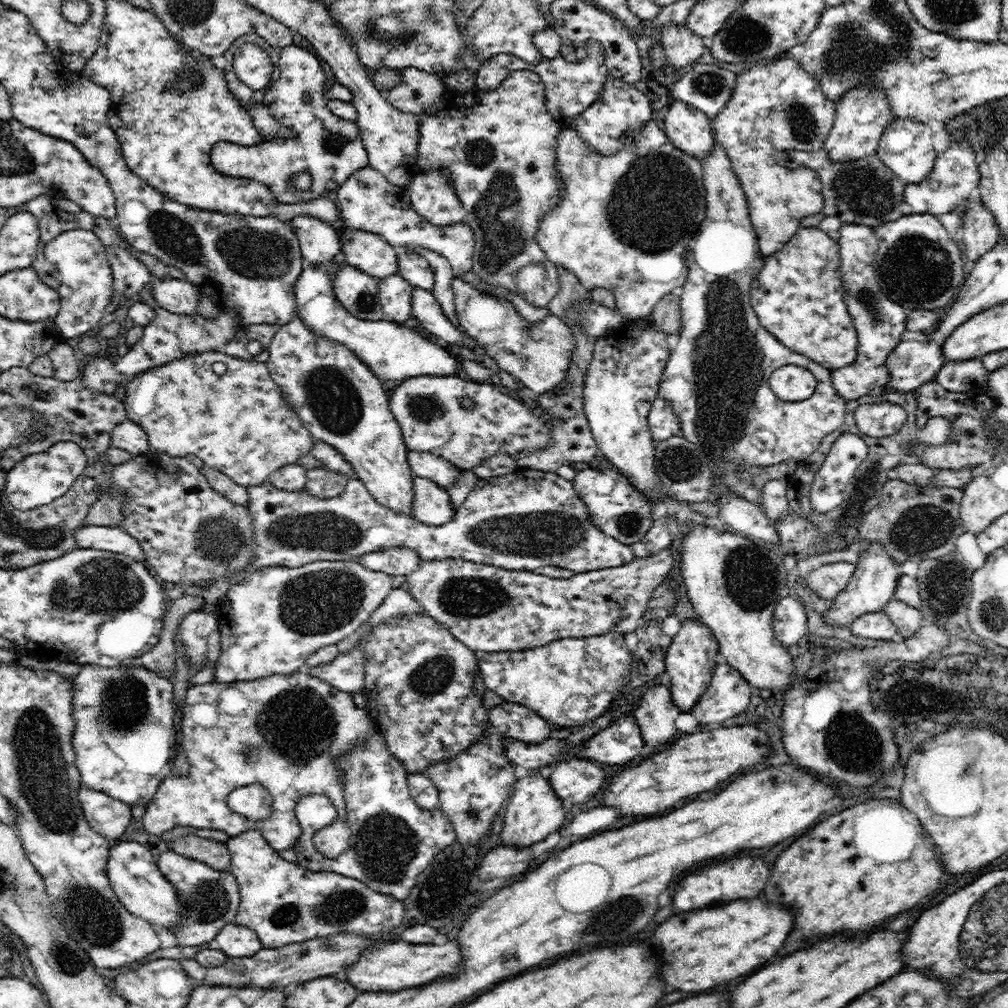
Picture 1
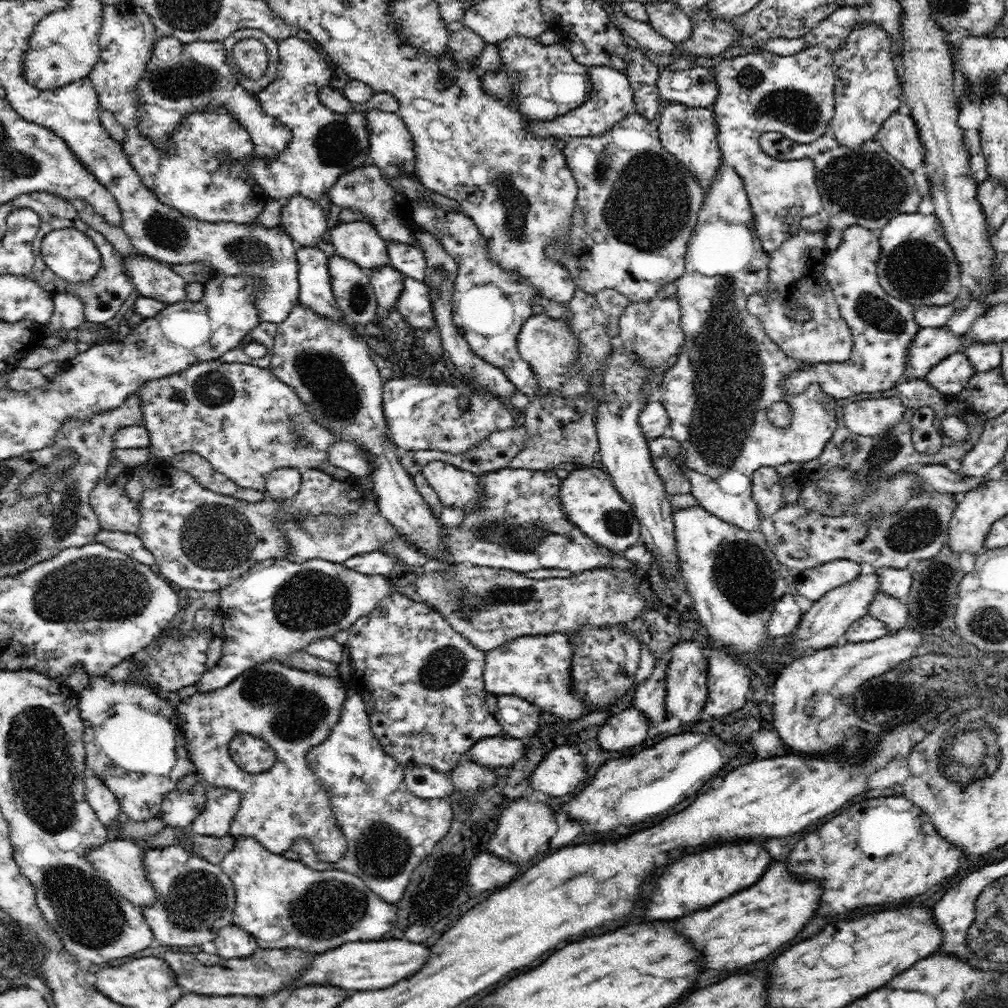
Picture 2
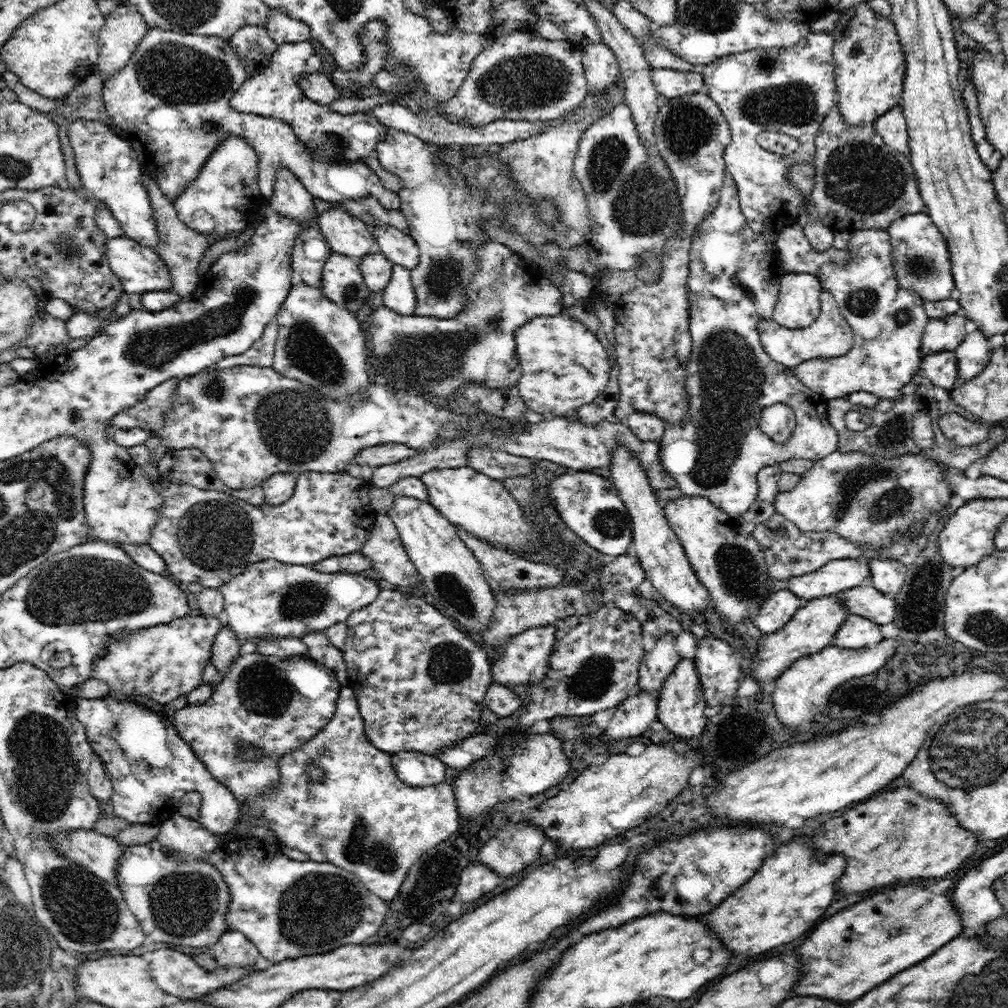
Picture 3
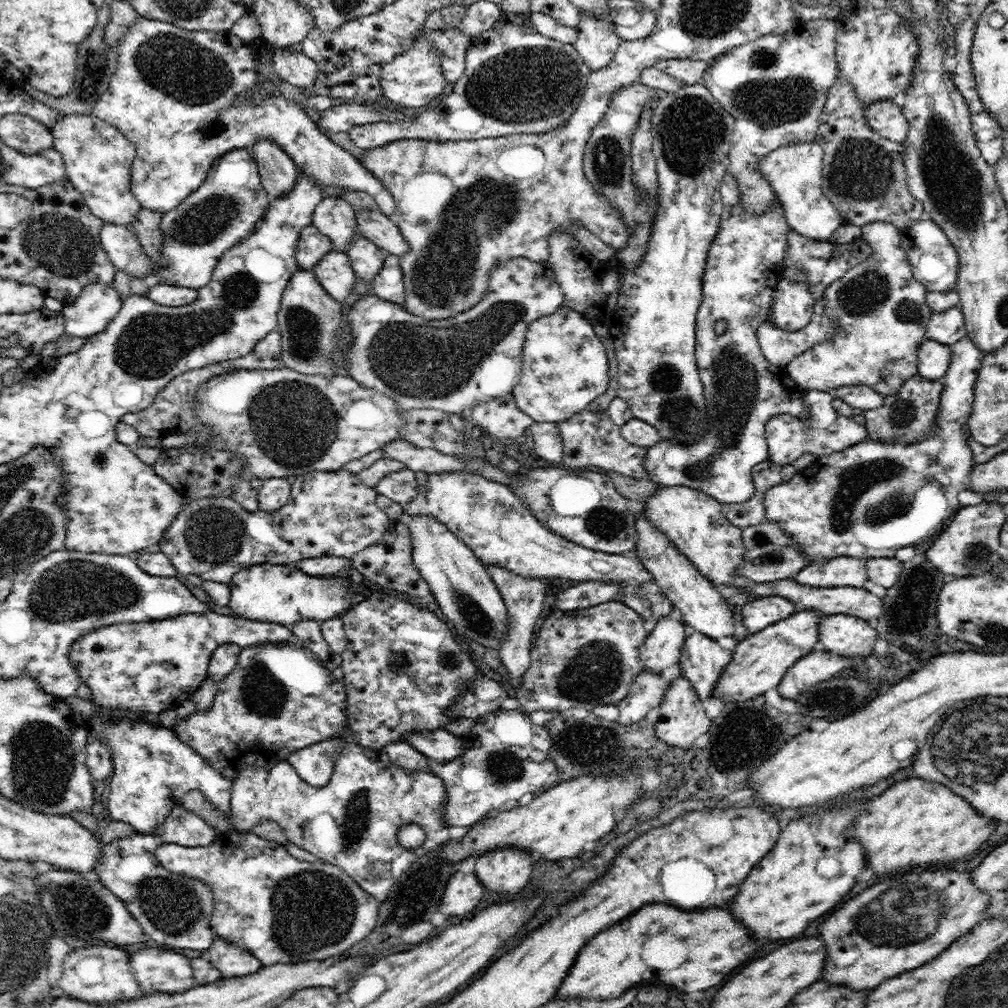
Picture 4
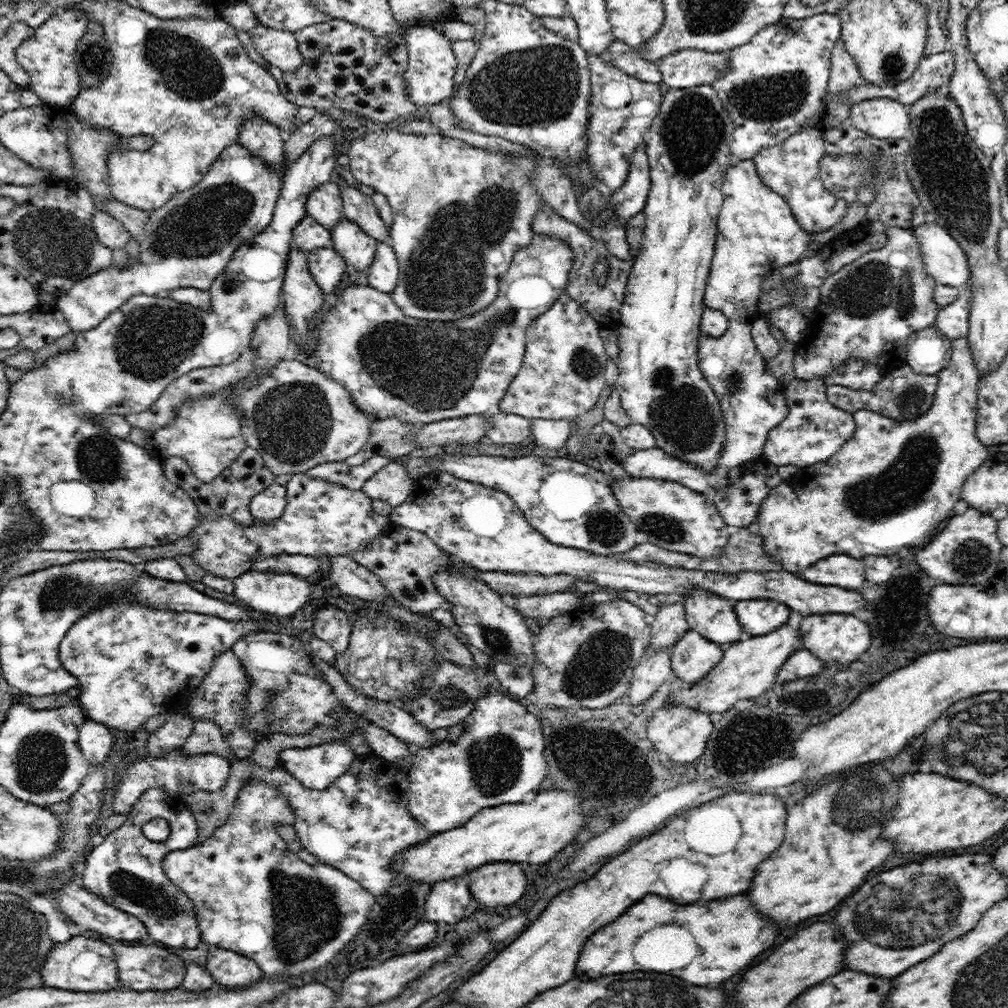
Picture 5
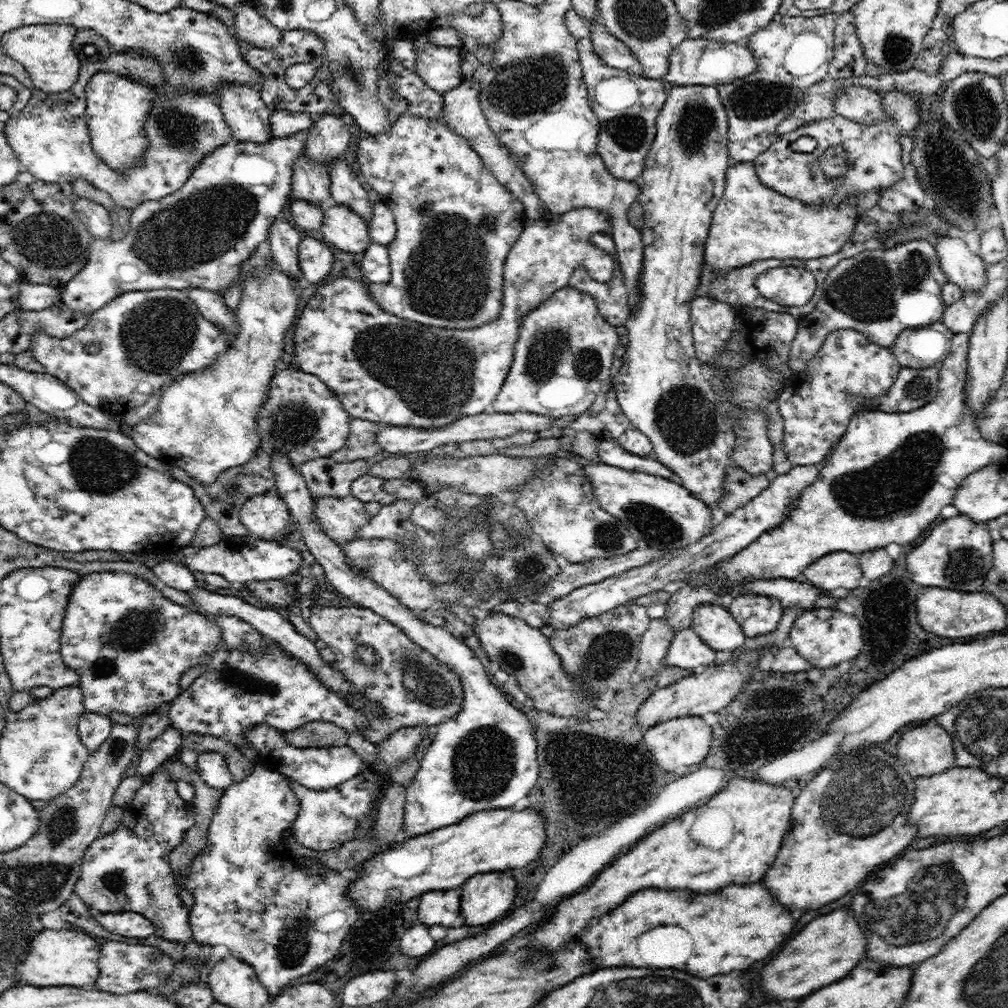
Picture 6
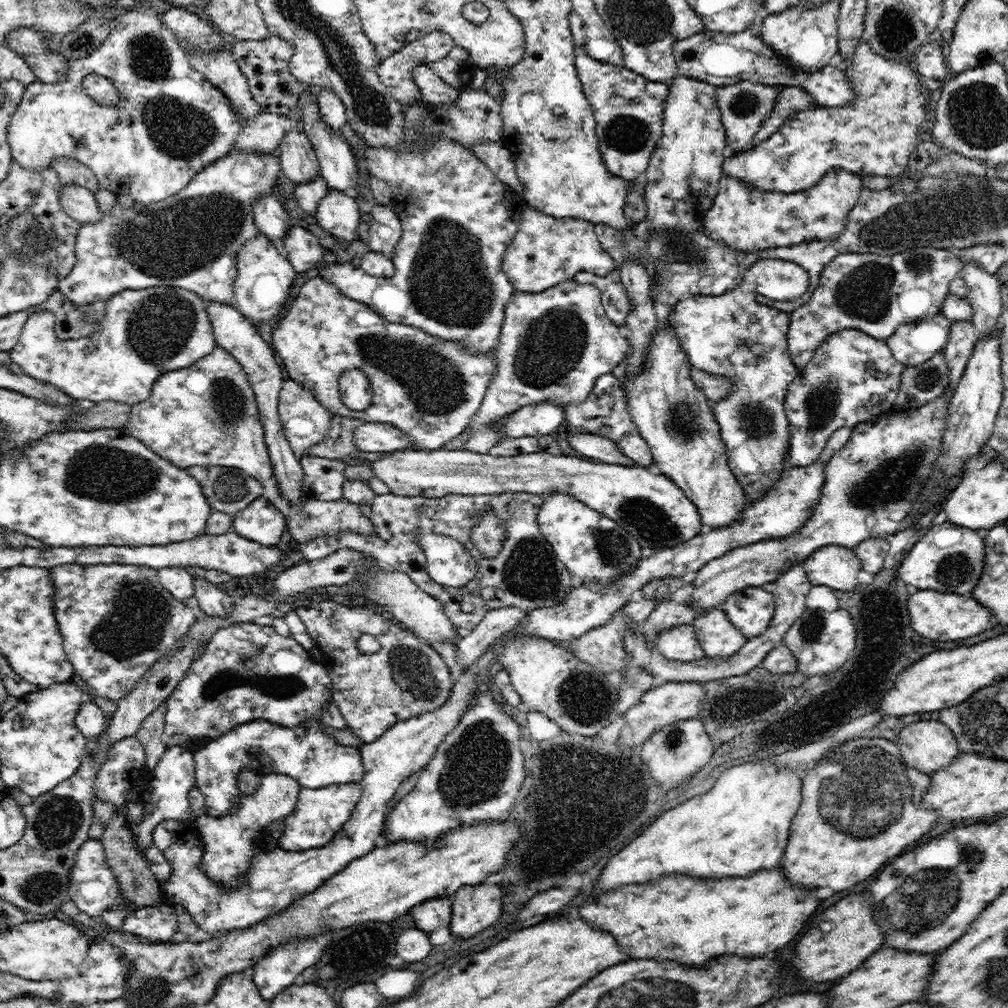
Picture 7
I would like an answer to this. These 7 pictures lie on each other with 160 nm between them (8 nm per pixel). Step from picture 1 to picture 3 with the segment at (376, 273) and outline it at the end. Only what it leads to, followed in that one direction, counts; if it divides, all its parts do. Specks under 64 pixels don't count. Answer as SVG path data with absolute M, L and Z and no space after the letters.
M343 206L326 210L317 216L316 221L334 252L361 259L379 252L372 228L352 217Z

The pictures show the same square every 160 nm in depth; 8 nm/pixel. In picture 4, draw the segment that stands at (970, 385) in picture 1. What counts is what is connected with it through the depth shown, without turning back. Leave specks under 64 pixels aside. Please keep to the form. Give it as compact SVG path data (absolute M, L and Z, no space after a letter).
M925 338L917 350L918 372L922 378L941 381L951 362L950 345Z

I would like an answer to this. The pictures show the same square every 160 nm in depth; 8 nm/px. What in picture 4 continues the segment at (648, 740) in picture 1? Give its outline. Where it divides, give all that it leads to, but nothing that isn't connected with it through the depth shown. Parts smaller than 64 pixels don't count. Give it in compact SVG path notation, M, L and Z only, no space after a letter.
M662 616L652 632L648 633L640 646L640 660L645 670L652 674L662 674L666 668L678 663L686 635L686 624L669 616Z

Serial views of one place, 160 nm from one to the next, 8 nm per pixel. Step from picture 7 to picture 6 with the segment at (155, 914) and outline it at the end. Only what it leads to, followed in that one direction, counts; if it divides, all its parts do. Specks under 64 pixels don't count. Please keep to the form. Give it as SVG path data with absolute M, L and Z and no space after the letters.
M136 912L101 913L96 919L106 930L120 936L144 939L156 934L154 923Z

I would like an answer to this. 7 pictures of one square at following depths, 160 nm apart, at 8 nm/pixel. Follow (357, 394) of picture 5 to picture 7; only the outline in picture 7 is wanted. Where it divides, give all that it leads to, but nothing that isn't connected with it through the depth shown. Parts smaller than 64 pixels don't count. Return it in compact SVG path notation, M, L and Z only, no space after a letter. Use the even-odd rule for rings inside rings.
M525 206L519 230L504 252L501 269L507 274L515 292L540 292L569 281L582 271L606 276L614 270L614 260L602 248L594 229L592 222L578 218L554 218ZM317 276L301 286L299 294L282 319L276 321L271 346L284 360L283 366L289 378L308 391L326 407L332 416L353 417L366 422L389 422L408 435L411 448L433 451L446 448L452 438L462 434L476 410L480 408L484 394L490 386L498 360L494 354L473 354L456 341L434 337L424 330L402 323L393 323L364 302L344 296L330 281ZM358 368L370 379L373 388L372 402L361 411L350 410L341 399L338 378L344 370Z

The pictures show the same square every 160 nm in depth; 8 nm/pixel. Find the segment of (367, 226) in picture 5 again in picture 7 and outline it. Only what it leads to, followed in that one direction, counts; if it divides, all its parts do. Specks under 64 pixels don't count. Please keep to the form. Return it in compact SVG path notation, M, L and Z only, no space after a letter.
M310 89L308 92L301 93L294 115L304 124L304 132L307 134L319 159L320 175L327 182L327 188L342 192L348 192L348 188L356 188L358 186L358 179L356 179L358 178L358 168L351 146L345 141L344 137L332 132L330 127L322 123L314 90Z

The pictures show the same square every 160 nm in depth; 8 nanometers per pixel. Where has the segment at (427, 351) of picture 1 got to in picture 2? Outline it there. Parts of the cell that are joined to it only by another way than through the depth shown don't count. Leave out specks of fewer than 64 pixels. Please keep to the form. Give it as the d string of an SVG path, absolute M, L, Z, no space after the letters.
M293 240L298 261L299 302L316 314L345 322L332 292L328 256L317 246L302 246Z

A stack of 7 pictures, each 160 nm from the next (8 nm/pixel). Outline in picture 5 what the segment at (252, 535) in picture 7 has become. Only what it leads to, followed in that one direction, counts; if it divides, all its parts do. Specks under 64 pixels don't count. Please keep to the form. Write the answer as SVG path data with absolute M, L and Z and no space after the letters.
M274 481L260 491L248 504L252 518L268 522L280 518L287 505L287 487Z

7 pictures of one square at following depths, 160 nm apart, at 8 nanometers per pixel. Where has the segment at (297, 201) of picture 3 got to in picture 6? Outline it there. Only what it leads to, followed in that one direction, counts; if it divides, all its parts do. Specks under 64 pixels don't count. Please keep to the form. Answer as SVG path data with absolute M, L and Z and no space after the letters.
M232 83L225 84L219 89L221 112L232 131L232 140L239 142L256 142L264 145L272 140L271 111L266 107L257 88L248 84Z

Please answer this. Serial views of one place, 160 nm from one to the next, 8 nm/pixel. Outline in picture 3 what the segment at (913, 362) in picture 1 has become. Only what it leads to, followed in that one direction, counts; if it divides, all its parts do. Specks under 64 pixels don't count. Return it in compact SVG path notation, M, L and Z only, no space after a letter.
M954 314L942 318L930 318L921 340L922 357L942 350L952 350L964 340L966 319Z

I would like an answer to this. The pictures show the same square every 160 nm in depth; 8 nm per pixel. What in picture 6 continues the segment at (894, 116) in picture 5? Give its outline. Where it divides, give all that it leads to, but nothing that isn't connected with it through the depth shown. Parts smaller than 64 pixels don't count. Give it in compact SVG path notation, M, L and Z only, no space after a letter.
M854 84L844 91L839 91L833 108L834 114L860 125L876 125L885 116L881 94L862 86L854 87Z

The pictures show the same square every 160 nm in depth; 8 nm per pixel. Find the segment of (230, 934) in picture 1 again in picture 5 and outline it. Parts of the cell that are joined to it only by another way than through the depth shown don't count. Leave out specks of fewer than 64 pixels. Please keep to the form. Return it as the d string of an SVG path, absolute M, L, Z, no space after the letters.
M220 947L210 951L205 967L216 984L230 989L243 989L255 985L263 978L263 972L256 961Z

